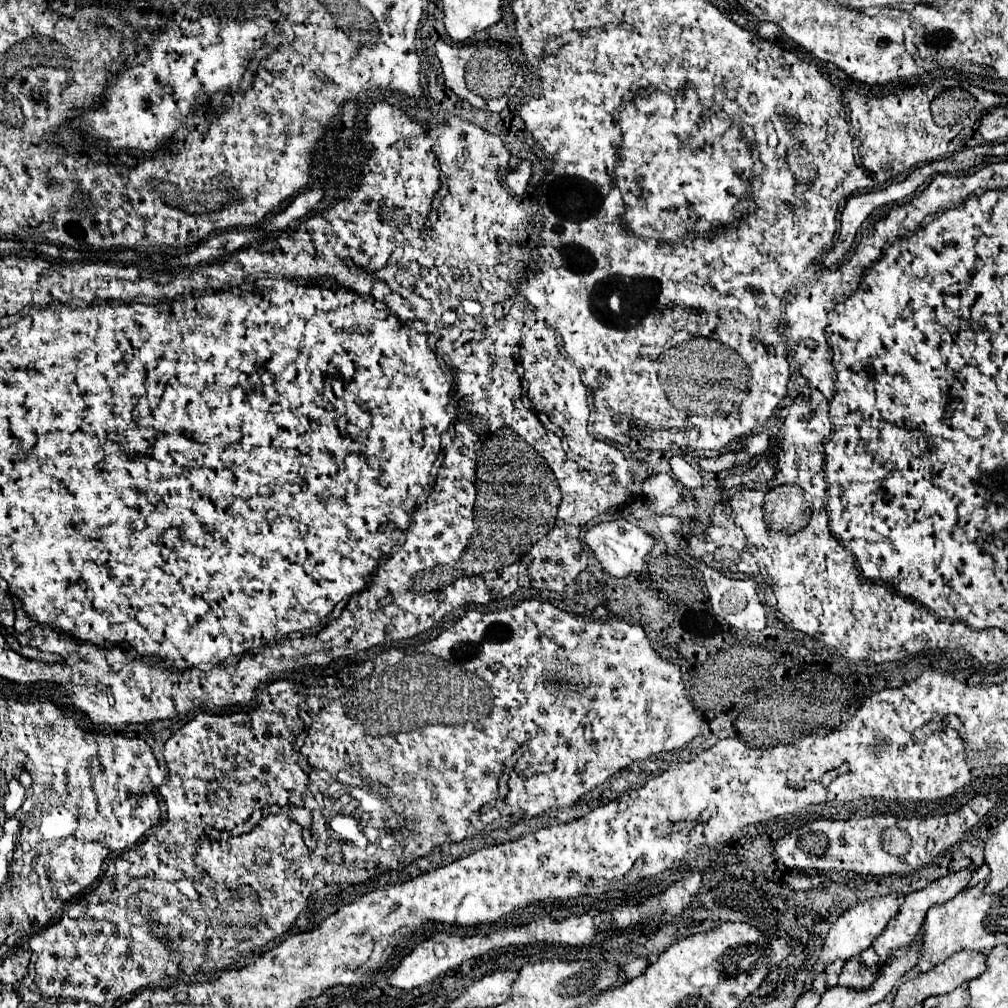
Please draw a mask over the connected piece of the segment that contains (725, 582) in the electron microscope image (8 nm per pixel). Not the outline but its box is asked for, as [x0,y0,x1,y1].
[701,562,765,630]

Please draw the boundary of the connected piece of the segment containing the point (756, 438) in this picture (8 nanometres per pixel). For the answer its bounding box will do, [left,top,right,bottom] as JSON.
[747,431,769,456]

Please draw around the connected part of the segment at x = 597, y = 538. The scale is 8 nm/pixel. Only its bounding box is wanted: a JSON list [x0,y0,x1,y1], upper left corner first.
[585,520,655,578]

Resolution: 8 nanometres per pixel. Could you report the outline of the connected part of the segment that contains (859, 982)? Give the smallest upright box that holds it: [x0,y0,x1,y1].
[839,960,877,988]

